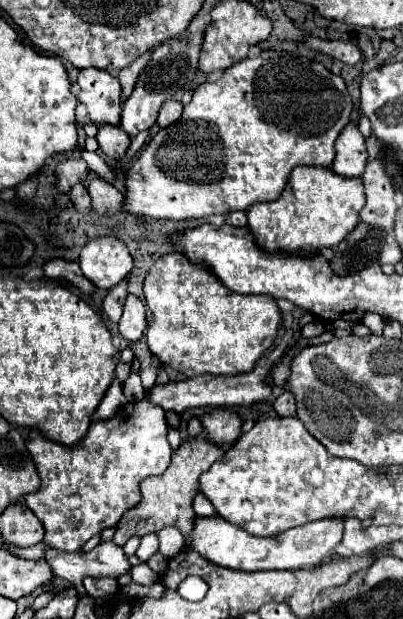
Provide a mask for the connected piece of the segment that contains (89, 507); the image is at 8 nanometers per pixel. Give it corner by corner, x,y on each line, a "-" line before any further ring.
149,399
137,403
127,403
115,417
105,421
93,421
87,435
77,445
61,445
41,437
35,429
29,433
27,451
33,457
41,485
37,493
27,493
23,499
27,507
43,521
45,541
59,551
79,551
93,535
101,533
107,527
115,527
121,517
133,509
139,499
139,483
149,475
161,475
169,467
171,445
167,441
167,421
165,411
159,405
153,405

